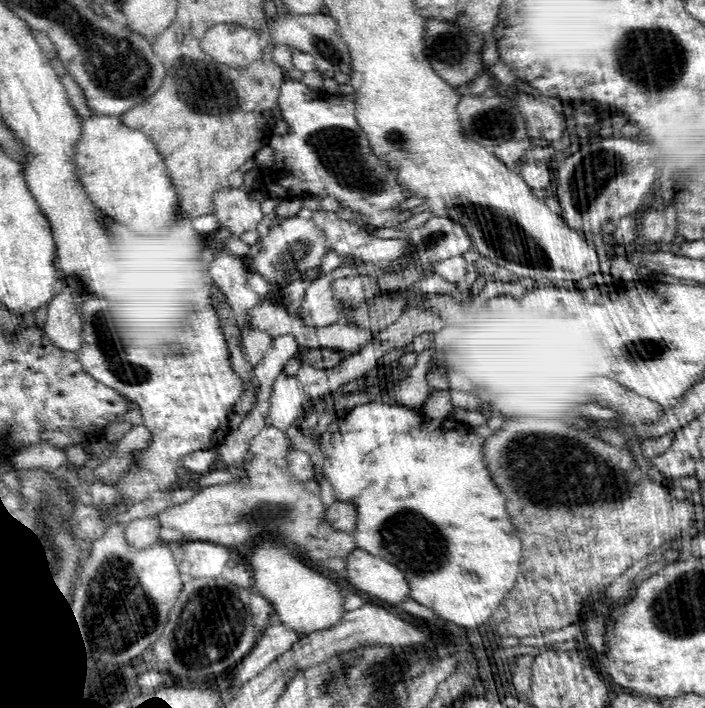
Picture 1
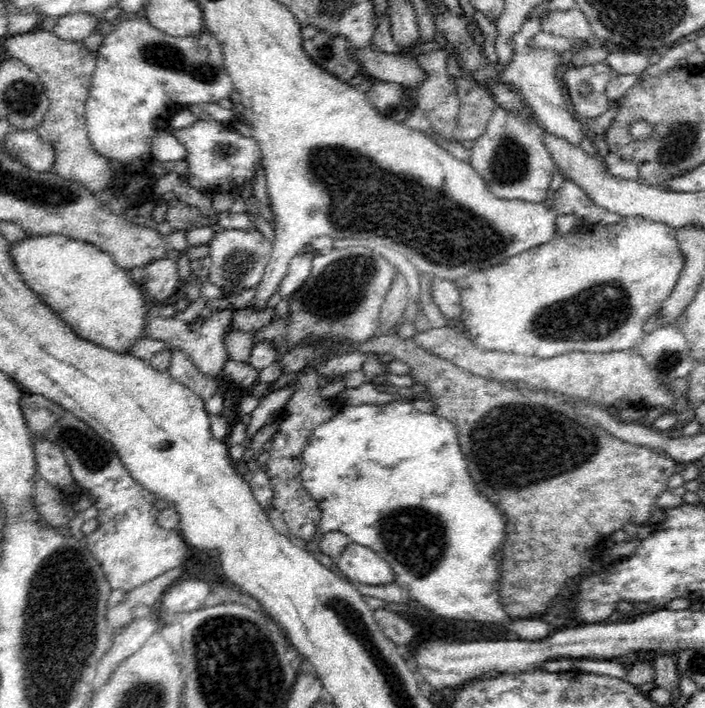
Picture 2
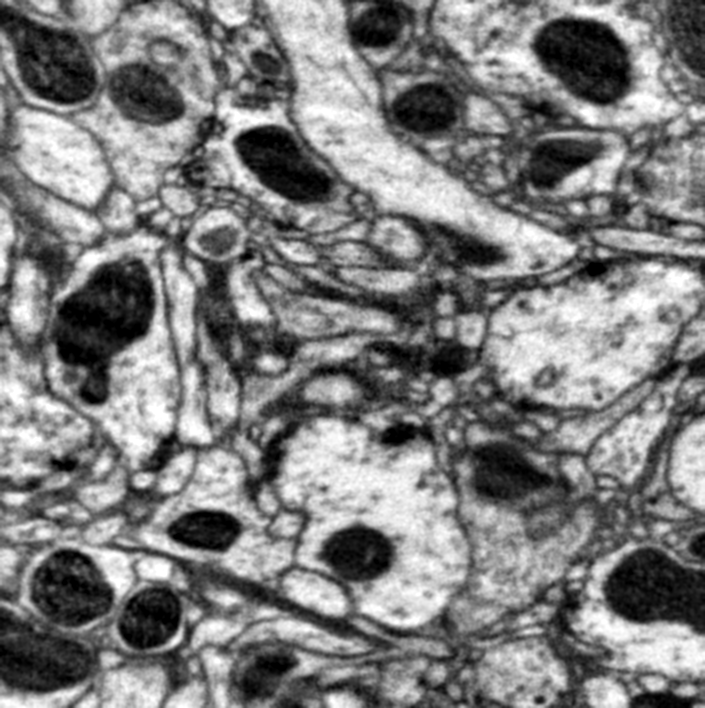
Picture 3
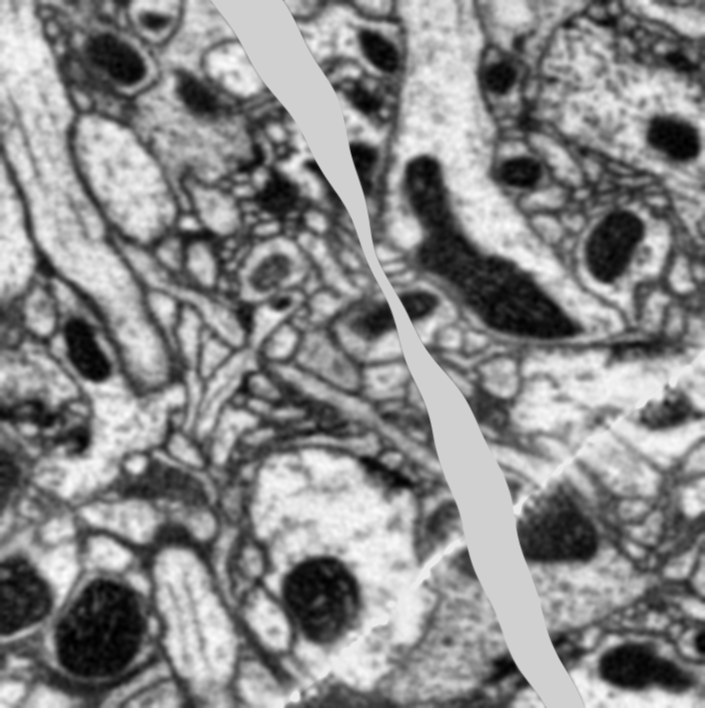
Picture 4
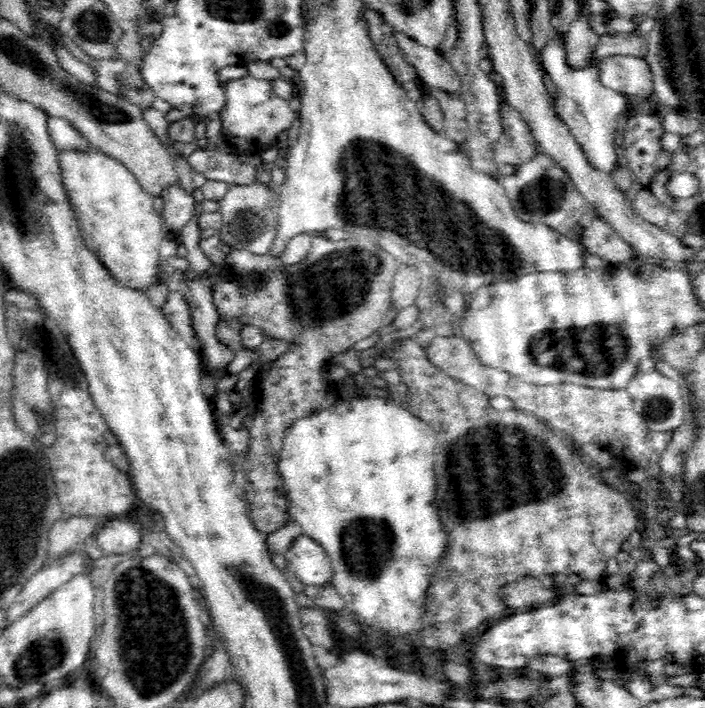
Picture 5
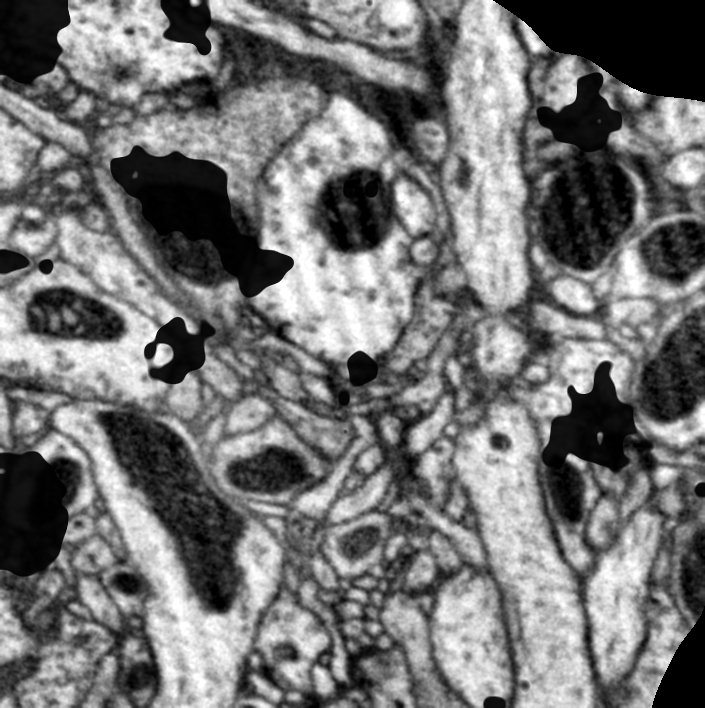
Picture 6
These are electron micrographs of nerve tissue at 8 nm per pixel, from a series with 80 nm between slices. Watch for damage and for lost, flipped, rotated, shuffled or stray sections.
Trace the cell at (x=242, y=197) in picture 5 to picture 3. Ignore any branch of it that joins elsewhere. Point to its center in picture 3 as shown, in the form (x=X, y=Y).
(x=218, y=235)

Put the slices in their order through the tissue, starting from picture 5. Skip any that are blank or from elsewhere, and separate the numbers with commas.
5, 2, 6, 4, 1, 3

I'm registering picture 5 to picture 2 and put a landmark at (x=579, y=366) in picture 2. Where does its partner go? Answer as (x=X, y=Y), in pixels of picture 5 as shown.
(x=570, y=398)

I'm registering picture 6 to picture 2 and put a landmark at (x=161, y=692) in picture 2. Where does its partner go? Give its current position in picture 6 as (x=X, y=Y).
(x=654, y=244)

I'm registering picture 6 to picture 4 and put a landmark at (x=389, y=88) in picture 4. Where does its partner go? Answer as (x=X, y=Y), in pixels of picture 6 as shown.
(x=249, y=687)

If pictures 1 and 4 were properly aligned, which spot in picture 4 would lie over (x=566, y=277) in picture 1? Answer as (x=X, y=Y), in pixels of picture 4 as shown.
(x=582, y=339)

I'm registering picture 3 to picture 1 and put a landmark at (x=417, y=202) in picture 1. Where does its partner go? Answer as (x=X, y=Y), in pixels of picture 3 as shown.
(x=346, y=202)

